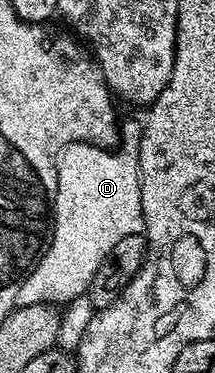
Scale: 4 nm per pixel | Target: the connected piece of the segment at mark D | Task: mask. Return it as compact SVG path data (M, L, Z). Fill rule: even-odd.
M124 119L120 123L120 140L115 151L89 142L71 142L56 159L57 192L52 199L52 235L37 268L26 278L18 292L17 304L31 306L47 304L65 306L84 295L97 268L120 240L142 233L144 214L141 212L140 148L143 125L140 119Z

